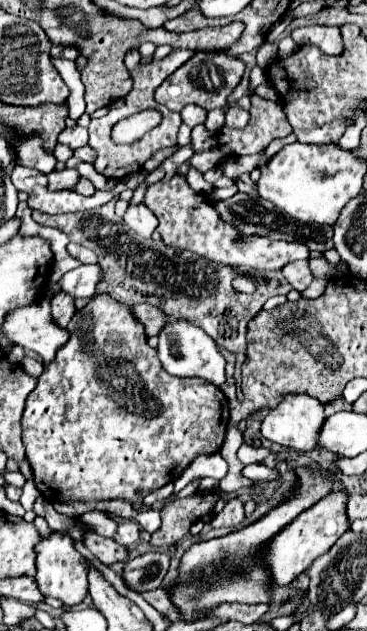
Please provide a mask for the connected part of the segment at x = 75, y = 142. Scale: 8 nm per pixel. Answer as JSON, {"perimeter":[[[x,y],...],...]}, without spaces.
{"perimeter":[[[75,125],[75,127],[67,127],[65,131],[61,131],[59,135],[59,143],[67,145],[69,149],[79,149],[83,145],[87,145],[87,129]]]}

